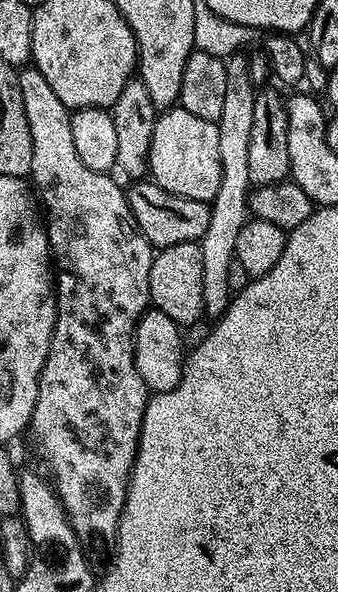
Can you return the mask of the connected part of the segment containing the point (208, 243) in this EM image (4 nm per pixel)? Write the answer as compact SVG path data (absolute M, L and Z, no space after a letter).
M231 55L226 60L227 80L225 101L219 118L217 149L221 153L221 185L209 204L209 229L205 229L198 245L201 249L201 285L203 286L203 314L208 320L220 319L233 298L229 285L229 265L236 263L237 236L249 218L249 136L253 129L253 101L257 90L247 68L248 56Z

